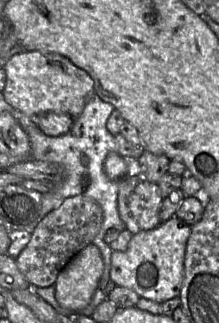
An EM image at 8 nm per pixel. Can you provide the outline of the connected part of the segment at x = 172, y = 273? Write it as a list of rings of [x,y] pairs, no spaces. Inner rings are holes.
[[[176,216],[157,227],[132,235],[126,250],[112,250],[110,278],[140,297],[162,303],[179,297],[184,280],[184,260],[191,227]]]

